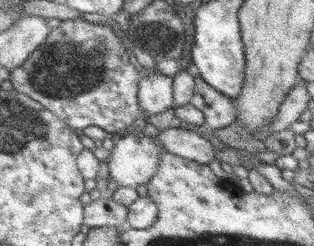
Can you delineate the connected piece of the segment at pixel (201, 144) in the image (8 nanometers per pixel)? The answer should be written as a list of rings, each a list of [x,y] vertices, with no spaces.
[[[182,128],[160,130],[157,139],[161,146],[178,157],[201,164],[209,164],[215,159],[215,148],[204,137]]]

